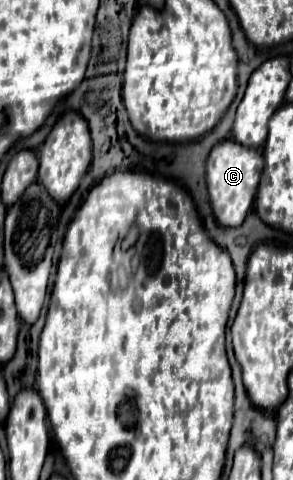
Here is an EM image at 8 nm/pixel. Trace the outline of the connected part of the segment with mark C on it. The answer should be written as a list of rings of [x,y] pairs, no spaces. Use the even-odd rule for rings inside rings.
[[[226,139],[212,149],[206,163],[206,181],[214,217],[222,227],[240,227],[244,223],[248,211],[252,209],[262,169],[264,159],[258,149],[248,149],[232,139]]]

